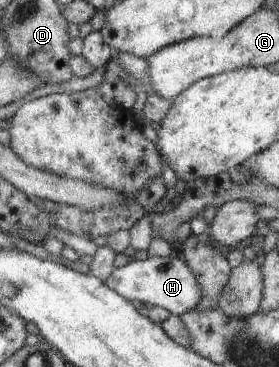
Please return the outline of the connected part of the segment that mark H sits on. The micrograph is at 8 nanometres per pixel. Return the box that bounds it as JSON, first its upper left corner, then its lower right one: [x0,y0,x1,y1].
[103,253,201,316]

